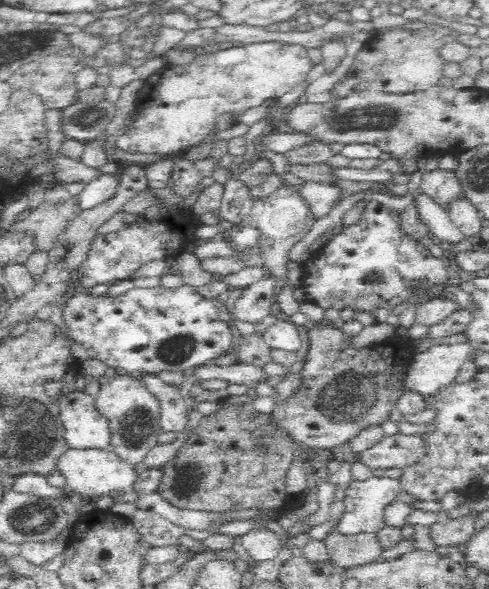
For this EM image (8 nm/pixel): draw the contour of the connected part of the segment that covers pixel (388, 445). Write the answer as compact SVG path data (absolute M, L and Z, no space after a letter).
M401 432L383 436L375 445L359 452L359 462L371 470L401 468L408 462L416 461L422 453L423 444L416 435Z

